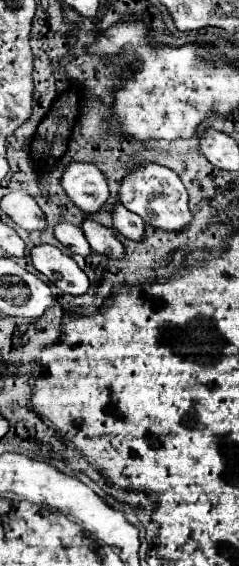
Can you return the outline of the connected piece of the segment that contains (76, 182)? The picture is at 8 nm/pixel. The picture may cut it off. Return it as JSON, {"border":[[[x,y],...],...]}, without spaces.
{"border":[[[71,163],[61,177],[61,185],[69,199],[85,213],[97,213],[109,199],[107,181],[91,163]]]}

